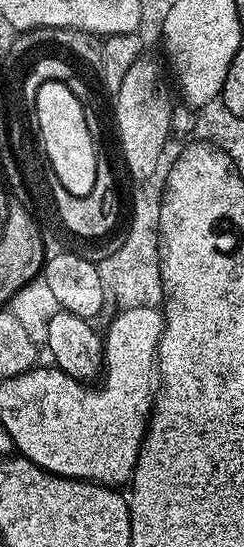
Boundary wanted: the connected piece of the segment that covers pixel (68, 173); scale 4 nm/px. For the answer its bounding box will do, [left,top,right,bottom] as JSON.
[34,81,98,197]

